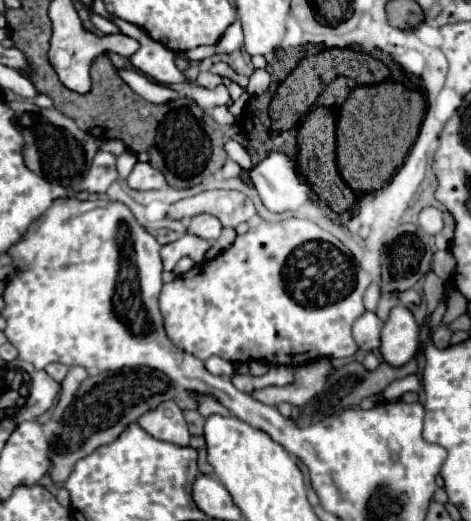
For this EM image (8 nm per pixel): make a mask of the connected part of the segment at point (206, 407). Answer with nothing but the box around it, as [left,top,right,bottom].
[198,396,230,418]

